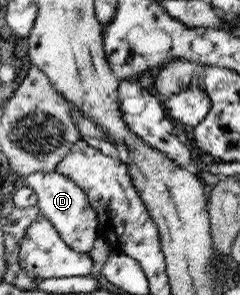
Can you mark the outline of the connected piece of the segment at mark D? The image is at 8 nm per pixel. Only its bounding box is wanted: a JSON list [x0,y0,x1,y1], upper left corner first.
[25,171,99,254]

